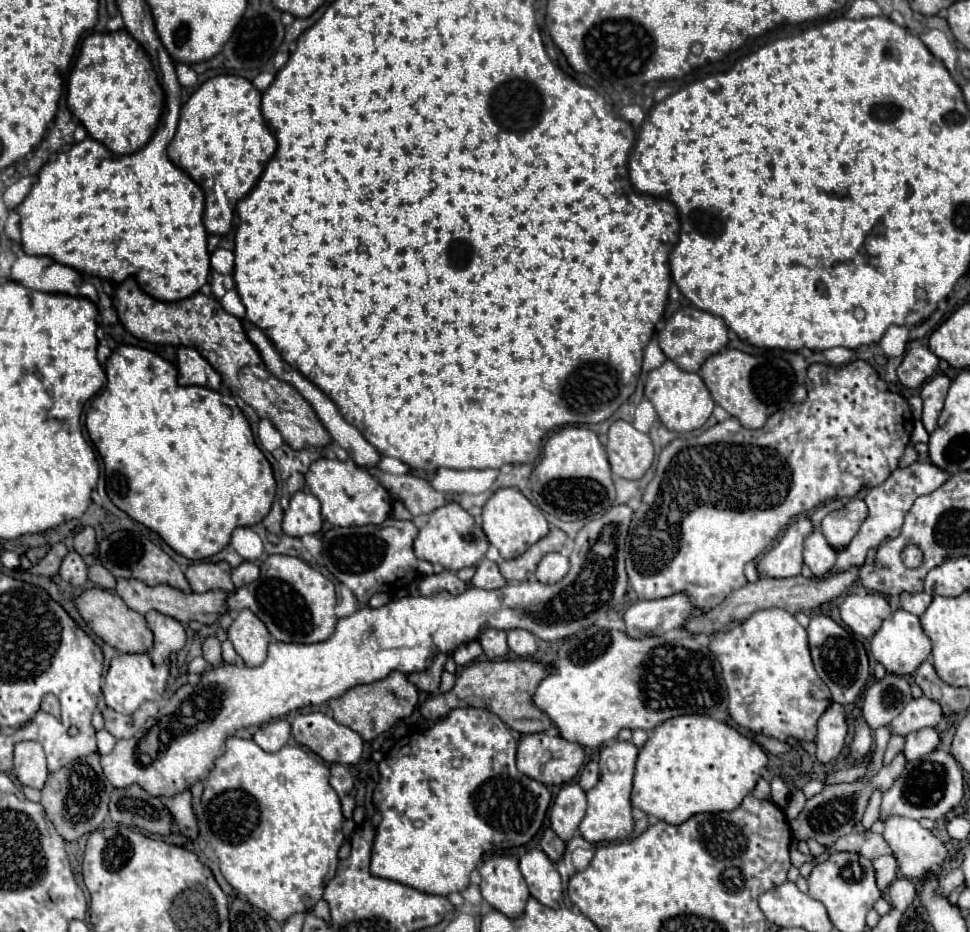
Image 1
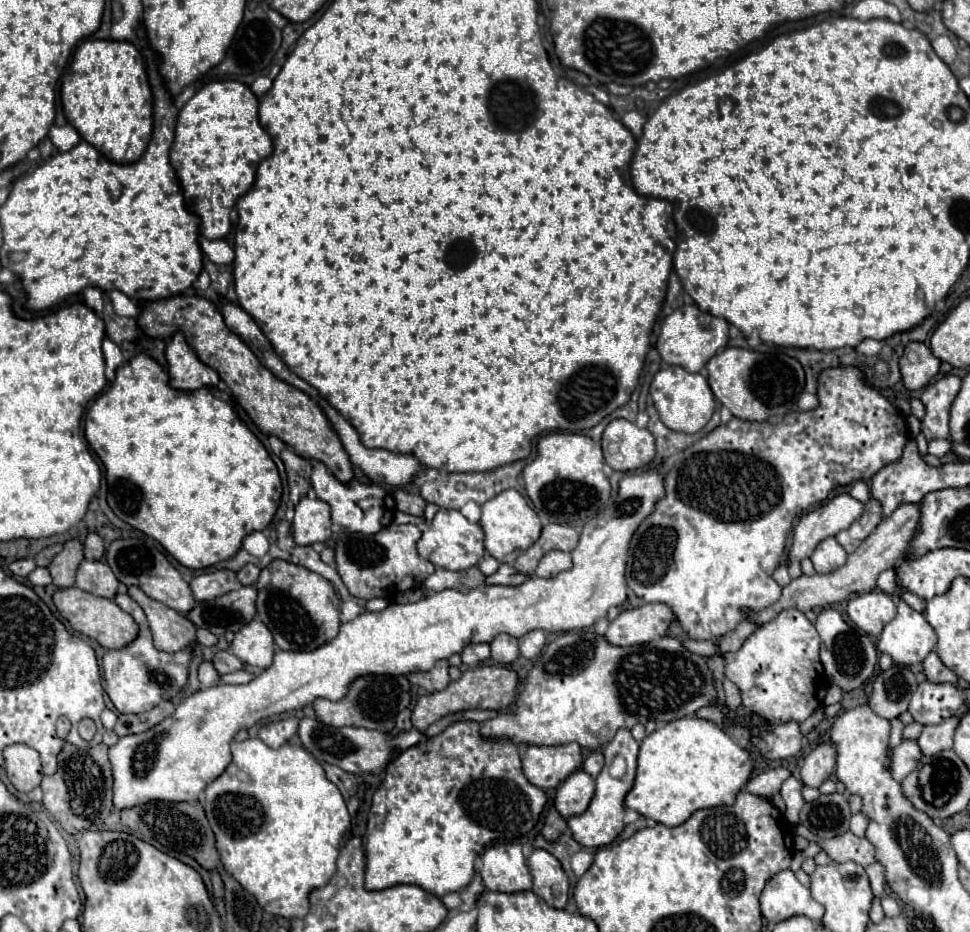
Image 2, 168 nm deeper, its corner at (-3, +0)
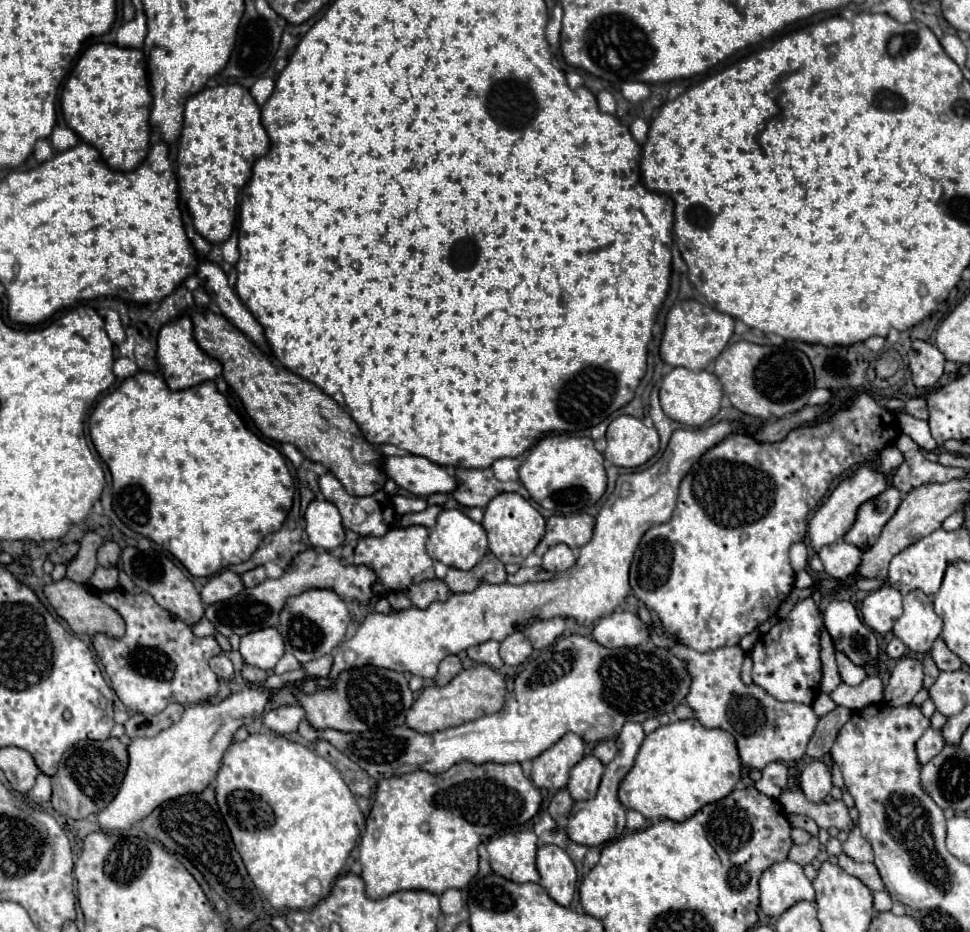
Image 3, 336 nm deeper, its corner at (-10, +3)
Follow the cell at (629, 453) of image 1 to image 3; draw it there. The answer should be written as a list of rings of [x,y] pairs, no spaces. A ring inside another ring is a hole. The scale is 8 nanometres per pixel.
[[[620,415],[606,433],[610,461],[618,467],[640,467],[658,453],[660,437],[654,427],[646,427],[632,415]]]

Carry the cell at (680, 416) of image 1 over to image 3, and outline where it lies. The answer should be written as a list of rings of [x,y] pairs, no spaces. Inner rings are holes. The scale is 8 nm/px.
[[[674,367],[662,379],[660,405],[670,419],[682,425],[702,427],[720,411],[720,401],[722,401],[722,387],[720,387],[718,377],[710,371],[690,371],[684,367]]]

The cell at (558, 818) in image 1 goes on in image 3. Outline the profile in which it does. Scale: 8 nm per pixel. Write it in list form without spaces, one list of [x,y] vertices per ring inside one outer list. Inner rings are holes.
[[[586,755],[576,767],[572,767],[566,789],[570,791],[574,801],[594,799],[600,787],[602,775],[604,775],[604,765],[596,757]]]

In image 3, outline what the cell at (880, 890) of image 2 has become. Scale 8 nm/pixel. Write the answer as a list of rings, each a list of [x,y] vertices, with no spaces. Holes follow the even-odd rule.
[[[838,855],[838,865],[848,871],[850,875],[856,875],[858,879],[862,879],[872,891],[884,891],[884,883],[878,875],[878,869],[874,863],[856,863],[852,861],[848,855]]]

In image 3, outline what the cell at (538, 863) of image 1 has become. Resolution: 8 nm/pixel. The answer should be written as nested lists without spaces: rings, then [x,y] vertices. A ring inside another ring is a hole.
[[[544,845],[538,849],[536,867],[540,873],[540,885],[558,903],[568,907],[576,889],[576,867],[568,853],[556,845]]]

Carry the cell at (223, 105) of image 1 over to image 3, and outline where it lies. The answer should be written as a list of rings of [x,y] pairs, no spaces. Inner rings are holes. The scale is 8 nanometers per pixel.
[[[238,83],[202,89],[186,101],[178,139],[178,179],[196,231],[214,245],[224,243],[236,221],[238,197],[252,177],[256,159],[270,151],[270,139],[260,119],[260,107]]]

